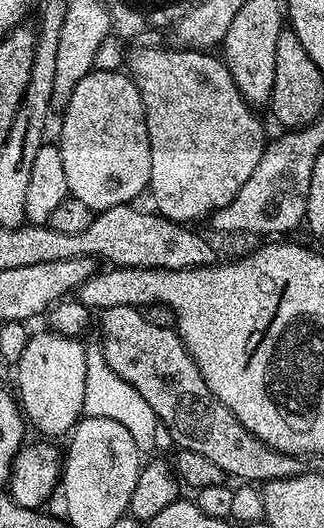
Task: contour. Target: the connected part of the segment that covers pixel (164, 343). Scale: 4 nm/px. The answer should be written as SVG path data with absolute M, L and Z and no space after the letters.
M115 305L100 312L101 340L99 346L107 365L127 381L151 405L158 420L171 429L174 444L182 451L200 453L215 461L226 476L238 475L249 485L264 485L272 479L294 478L307 471L304 458L288 455L268 447L255 437L207 389L201 370L184 341L172 326L160 327L148 319L144 310L127 305Z

